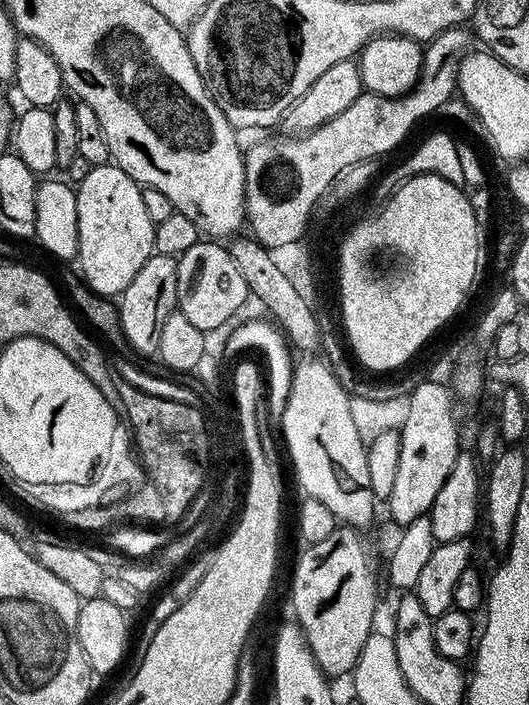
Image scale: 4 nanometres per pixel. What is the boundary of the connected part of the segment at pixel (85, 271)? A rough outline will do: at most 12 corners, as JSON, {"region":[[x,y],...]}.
{"region":[[115,163],[76,188],[79,275],[116,298],[153,256],[141,185]]}

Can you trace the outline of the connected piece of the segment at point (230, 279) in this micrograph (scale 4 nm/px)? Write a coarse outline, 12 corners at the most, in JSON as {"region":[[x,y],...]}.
{"region":[[220,242],[177,259],[178,310],[204,333],[249,294]]}

